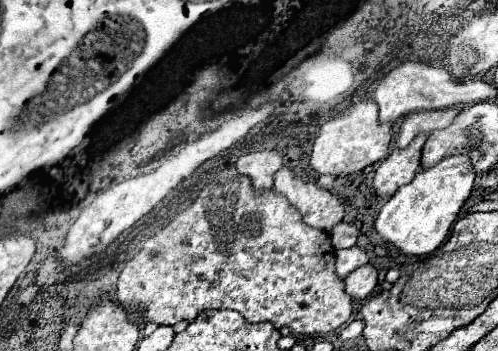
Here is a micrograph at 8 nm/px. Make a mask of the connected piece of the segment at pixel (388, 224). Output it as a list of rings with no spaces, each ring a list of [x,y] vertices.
[[[452,154],[432,168],[422,168],[414,180],[400,186],[396,194],[382,206],[376,218],[376,232],[404,254],[424,256],[434,252],[444,240],[458,218],[460,208],[468,200],[474,186],[474,168],[468,154]]]

